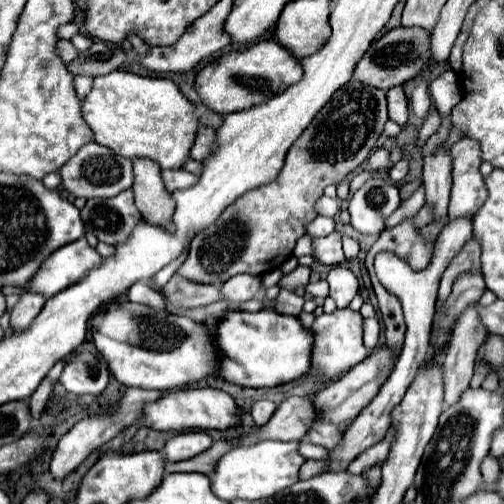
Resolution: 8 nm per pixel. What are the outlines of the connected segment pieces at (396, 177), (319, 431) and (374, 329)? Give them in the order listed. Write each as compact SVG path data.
M401 159L399 163L395 163L395 165L391 167L389 177L391 177L391 181L393 181L393 183L397 183L397 181L405 179L405 177L407 177L407 173L409 173L409 163L407 163L405 159Z
M315 421L315 423L311 423L305 439L315 443L315 445L323 445L325 449L331 449L331 447L335 447L335 443L339 443L341 433L339 433L339 429L335 425Z
M365 319L365 335L363 335L363 341L365 341L365 347L369 351L375 349L375 345L379 343L379 333L381 333L381 327L379 327L379 321L377 319Z

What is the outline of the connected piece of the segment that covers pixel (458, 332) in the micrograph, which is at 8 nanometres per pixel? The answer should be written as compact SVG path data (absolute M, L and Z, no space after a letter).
M467 305L451 329L449 347L443 361L445 405L459 401L459 395L469 387L479 347L485 343L487 327L481 321L477 307Z

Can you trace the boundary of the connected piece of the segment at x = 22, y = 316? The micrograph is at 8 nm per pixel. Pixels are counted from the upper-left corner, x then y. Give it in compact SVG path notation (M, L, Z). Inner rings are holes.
M23 291L21 297L19 297L19 303L11 311L11 327L13 329L27 327L35 319L35 315L39 315L39 311L43 309L45 301L47 299L43 299L41 293Z

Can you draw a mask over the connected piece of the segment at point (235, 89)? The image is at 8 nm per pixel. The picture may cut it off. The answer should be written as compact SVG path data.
M271 39L259 41L243 51L225 53L219 59L205 65L195 75L195 91L199 93L203 105L207 105L211 111L219 115L227 115L267 101L269 95L277 95L285 91L289 85L297 83L301 75L303 71L299 67L299 59L295 59L285 47Z

